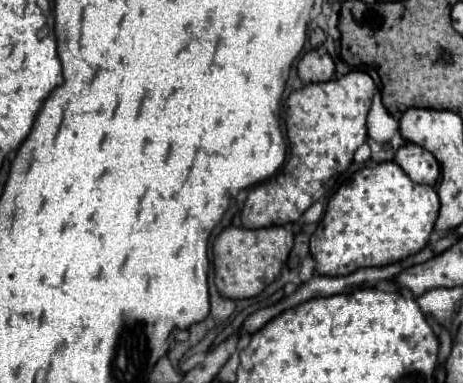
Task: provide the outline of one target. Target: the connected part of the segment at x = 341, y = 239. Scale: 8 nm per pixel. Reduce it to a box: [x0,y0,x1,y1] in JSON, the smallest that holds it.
[310,161,440,275]

